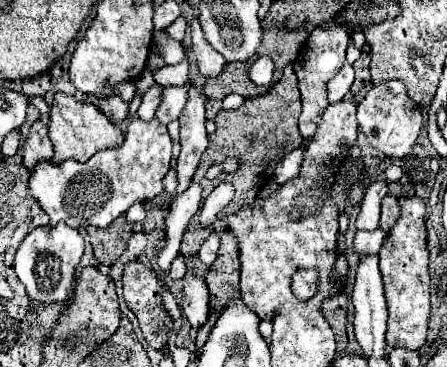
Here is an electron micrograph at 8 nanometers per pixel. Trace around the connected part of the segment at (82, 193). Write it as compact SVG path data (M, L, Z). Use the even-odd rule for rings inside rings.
M133 118L127 126L125 142L119 148L97 152L87 162L67 160L61 164L39 162L29 174L29 192L49 214L51 226L65 222L71 228L107 228L135 202L151 202L163 192L163 178L169 172L173 142L167 126L157 118L143 122Z

